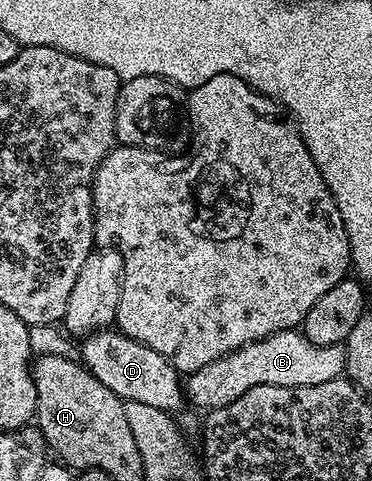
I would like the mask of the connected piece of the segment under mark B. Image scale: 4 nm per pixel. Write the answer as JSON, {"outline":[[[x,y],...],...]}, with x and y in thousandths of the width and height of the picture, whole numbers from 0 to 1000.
{"outline":[[[780,686],[712,699],[640,723],[634,732],[589,742],[578,753],[546,761],[546,769],[505,775],[492,815],[505,838],[511,832],[530,848],[570,852],[632,836],[632,827],[664,819],[675,802],[858,802],[868,794],[909,788],[925,771],[927,728],[919,717],[847,719],[817,688]]]}

